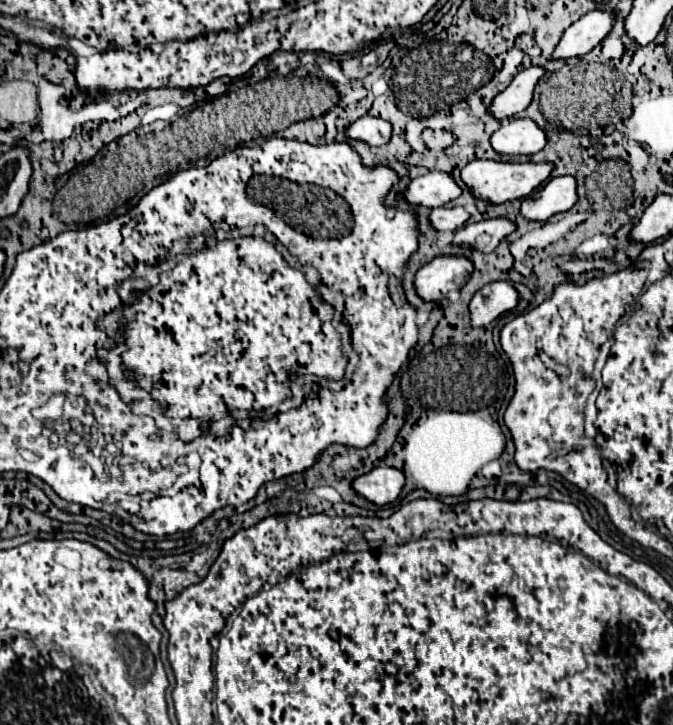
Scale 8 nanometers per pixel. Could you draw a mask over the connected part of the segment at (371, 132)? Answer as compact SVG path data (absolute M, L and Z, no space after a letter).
M363 116L345 128L345 136L349 140L359 140L369 146L383 146L391 138L391 124L381 118Z

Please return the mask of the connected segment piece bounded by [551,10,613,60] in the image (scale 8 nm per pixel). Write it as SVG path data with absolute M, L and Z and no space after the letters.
M593 10L585 16L581 16L575 24L571 24L563 32L551 58L553 60L565 60L565 58L587 54L611 32L611 26L613 26L613 14L611 12Z

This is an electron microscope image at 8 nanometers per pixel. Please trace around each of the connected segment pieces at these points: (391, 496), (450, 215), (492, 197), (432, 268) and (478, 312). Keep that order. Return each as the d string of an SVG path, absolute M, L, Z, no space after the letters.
M377 466L371 472L355 478L351 482L353 490L359 496L363 496L365 500L379 504L379 506L393 502L399 496L403 484L405 484L403 472L397 468L391 468L391 466Z
M433 208L429 212L429 224L439 232L457 230L463 226L467 218L469 218L469 212L465 208Z
M473 160L461 170L461 180L475 200L485 200L487 204L503 204L507 200L521 200L529 196L551 174L551 170L551 164L505 164L495 160Z
M439 256L417 270L413 286L423 302L439 302L459 290L469 280L471 272L473 264L467 258Z
M491 282L483 286L469 302L469 324L481 328L491 324L501 314L513 310L519 302L519 294L509 282Z

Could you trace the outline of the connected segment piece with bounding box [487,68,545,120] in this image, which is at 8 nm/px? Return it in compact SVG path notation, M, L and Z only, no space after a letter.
M527 68L519 72L513 78L513 82L491 100L491 104L487 106L487 112L497 120L509 120L521 110L525 110L531 102L533 86L543 74L545 74L543 68Z

